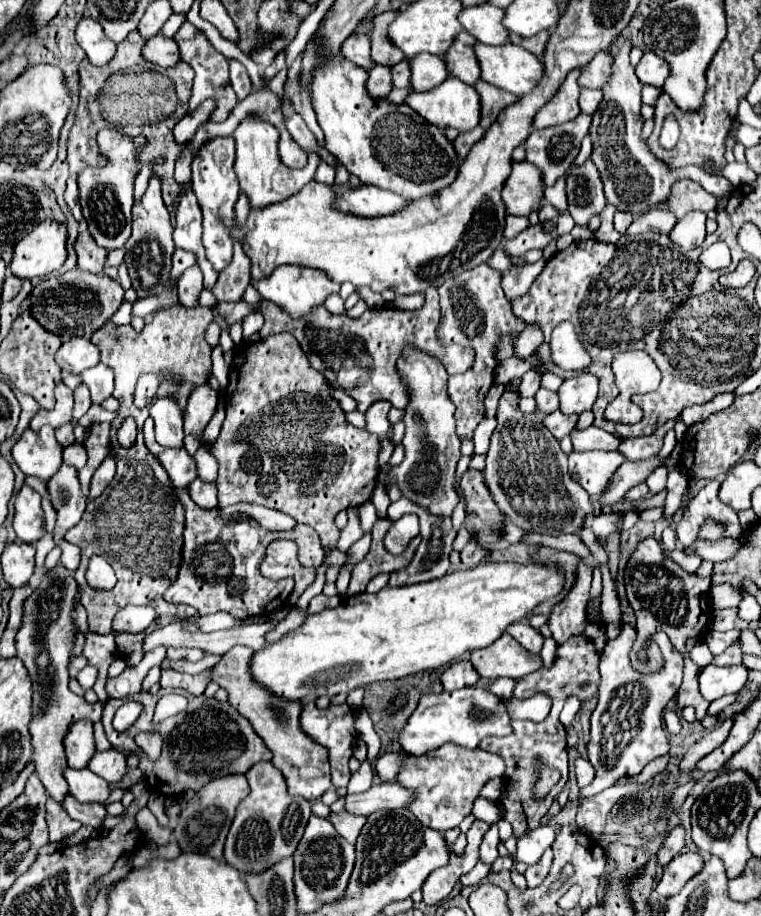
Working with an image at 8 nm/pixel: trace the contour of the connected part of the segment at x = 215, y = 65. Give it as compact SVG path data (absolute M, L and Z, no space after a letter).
M184 21L184 25L182 25L182 27L178 29L178 33L174 35L174 39L176 39L178 47L180 47L180 57L182 57L182 61L186 61L186 63L196 71L194 87L192 87L192 99L190 99L188 111L194 111L204 99L210 99L210 97L212 97L212 99L216 99L218 107L216 107L216 111L210 115L210 121L214 121L214 123L226 121L228 115L232 113L232 109L234 109L237 100L234 91L232 91L232 85L230 85L230 77L228 77L228 59L226 59L222 53L218 53L218 51L210 45L210 41L206 39L206 35L204 35L200 29L196 29L192 23L188 23L188 21Z

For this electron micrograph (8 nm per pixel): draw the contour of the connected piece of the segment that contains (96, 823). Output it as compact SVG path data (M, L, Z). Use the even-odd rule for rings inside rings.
M68 795L64 799L64 809L68 811L68 815L76 821L80 821L82 825L90 825L94 829L102 827L102 821L106 817L106 809L104 805L94 805L94 803L78 803L72 795Z

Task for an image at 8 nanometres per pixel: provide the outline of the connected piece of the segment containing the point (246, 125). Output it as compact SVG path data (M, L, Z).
M254 117L244 119L236 131L234 131L234 141L236 141L236 163L234 163L234 171L240 183L240 191L248 197L250 207L252 209L262 209L266 205L274 205L274 201L282 201L286 197L292 197L294 193L298 193L304 183L314 179L316 167L320 155L316 151L308 151L308 163L302 169L288 169L286 165L282 165L280 157L278 157L278 131L274 125L258 121Z

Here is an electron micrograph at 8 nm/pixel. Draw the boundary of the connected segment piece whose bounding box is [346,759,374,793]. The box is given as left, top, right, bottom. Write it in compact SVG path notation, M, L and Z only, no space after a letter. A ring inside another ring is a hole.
M362 761L360 769L356 773L352 773L352 779L348 783L348 793L360 793L360 791L366 791L370 785L372 785L372 779L374 779L374 771L372 771L372 765L370 761Z

